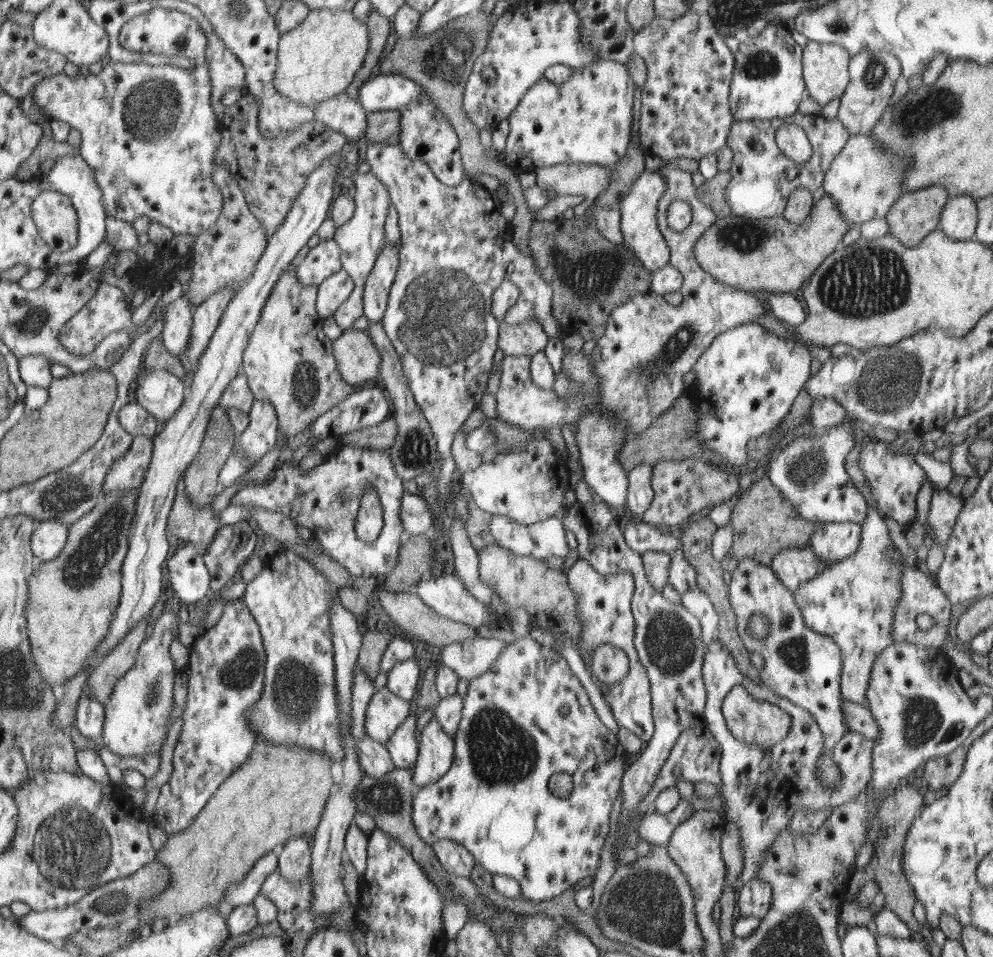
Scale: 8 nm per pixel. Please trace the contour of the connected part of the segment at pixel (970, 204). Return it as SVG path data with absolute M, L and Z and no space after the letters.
M950 197L943 208L939 228L956 241L972 241L977 228L977 200L972 197Z

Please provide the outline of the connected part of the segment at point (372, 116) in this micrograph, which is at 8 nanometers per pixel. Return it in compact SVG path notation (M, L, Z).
M401 110L367 113L367 120L366 142L368 144L397 143L400 140L400 133L403 132Z

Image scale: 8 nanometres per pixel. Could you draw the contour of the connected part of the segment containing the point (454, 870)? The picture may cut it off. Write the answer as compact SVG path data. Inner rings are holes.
M444 839L436 842L433 848L440 864L448 873L464 878L471 876L473 866L476 863L473 855L464 846L454 843L453 840Z

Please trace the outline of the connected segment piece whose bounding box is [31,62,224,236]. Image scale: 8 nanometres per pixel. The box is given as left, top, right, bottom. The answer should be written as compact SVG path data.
M110 62L97 75L85 76L79 73L75 77L69 77L62 72L51 78L44 78L32 88L31 94L34 95L36 103L44 107L46 115L70 123L80 131L79 152L98 179L108 215L130 223L133 223L136 217L144 215L150 217L150 221L156 221L170 228L174 235L198 236L214 227L220 214L223 213L223 193L214 181L215 154L223 140L221 123L211 102L212 86L208 66L194 66L191 69L176 67L168 70L174 70L176 74L174 76L176 80L172 82L172 94L178 96L174 104L176 106L174 126L164 136L148 142L142 142L134 134L130 134L128 124L124 120L126 98L132 94L134 86L130 80L126 80L126 76L122 76L120 82L118 72L124 72L123 63Z

